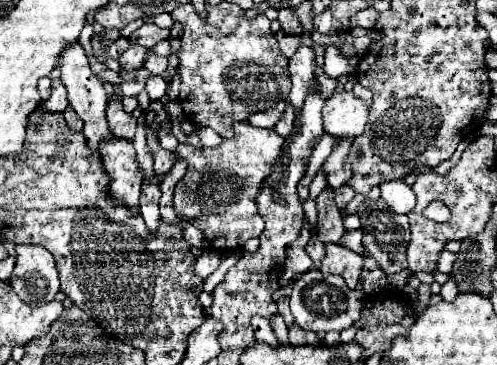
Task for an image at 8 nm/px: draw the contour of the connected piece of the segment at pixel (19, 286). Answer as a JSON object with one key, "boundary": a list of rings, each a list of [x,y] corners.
{"boundary":[[[16,245],[16,267],[10,277],[10,285],[26,303],[48,303],[60,291],[60,279],[56,271],[56,261],[42,245]]]}

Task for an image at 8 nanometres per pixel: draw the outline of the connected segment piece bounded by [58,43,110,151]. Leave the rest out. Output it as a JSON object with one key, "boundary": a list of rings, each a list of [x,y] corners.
{"boundary":[[[72,45],[68,47],[68,51],[64,51],[64,55],[60,55],[60,67],[58,71],[62,73],[60,79],[68,91],[68,101],[70,105],[76,109],[78,117],[84,121],[84,129],[82,133],[86,135],[88,139],[88,147],[92,151],[98,151],[100,147],[100,141],[110,133],[108,131],[108,121],[106,121],[106,105],[108,105],[108,97],[106,97],[106,91],[104,91],[104,85],[102,81],[92,73],[90,65],[88,65],[88,57],[82,49],[82,45]]]}

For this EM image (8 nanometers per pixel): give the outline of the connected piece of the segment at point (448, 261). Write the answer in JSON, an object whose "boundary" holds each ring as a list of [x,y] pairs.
{"boundary":[[[442,251],[442,253],[440,253],[440,259],[438,259],[438,271],[450,275],[454,261],[456,261],[456,255],[454,255],[454,253],[450,253],[450,251]]]}

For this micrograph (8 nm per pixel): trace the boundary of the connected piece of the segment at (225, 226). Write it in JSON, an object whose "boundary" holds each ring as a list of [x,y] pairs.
{"boundary":[[[236,123],[234,127],[236,135],[232,139],[224,139],[218,147],[214,149],[196,149],[192,145],[178,145],[176,159],[186,159],[188,161],[188,173],[186,177],[176,185],[174,191],[174,209],[178,215],[186,215],[186,219],[192,221],[198,229],[202,229],[204,237],[214,243],[214,249],[218,253],[232,253],[238,251],[248,239],[258,237],[264,229],[264,221],[256,209],[256,197],[262,189],[264,179],[272,173],[272,167],[278,163],[282,155],[282,143],[284,137],[280,137],[274,129],[258,129],[250,123]]]}

